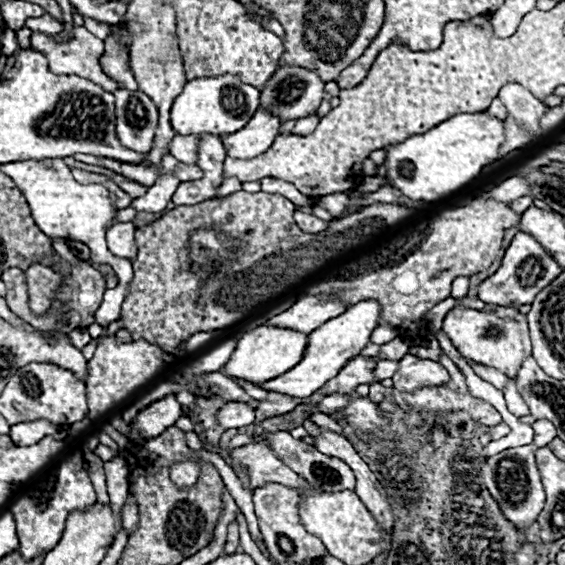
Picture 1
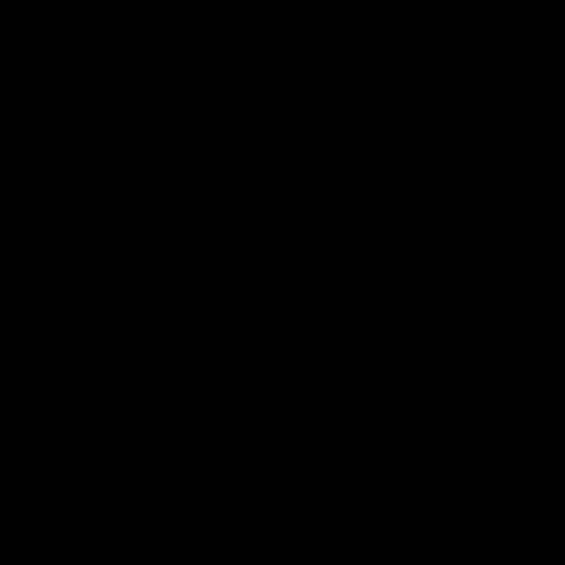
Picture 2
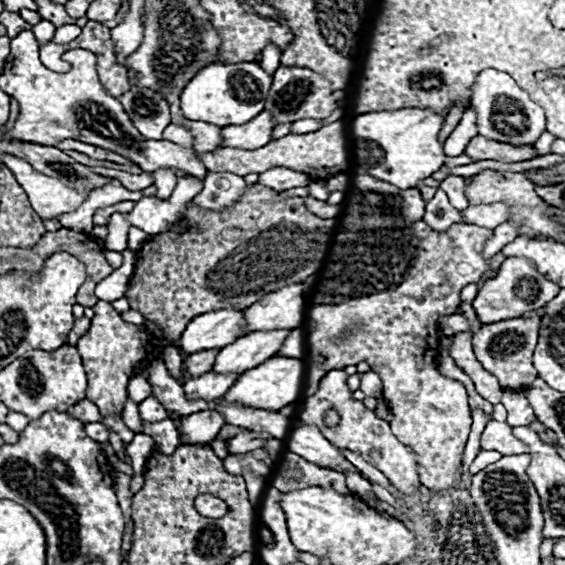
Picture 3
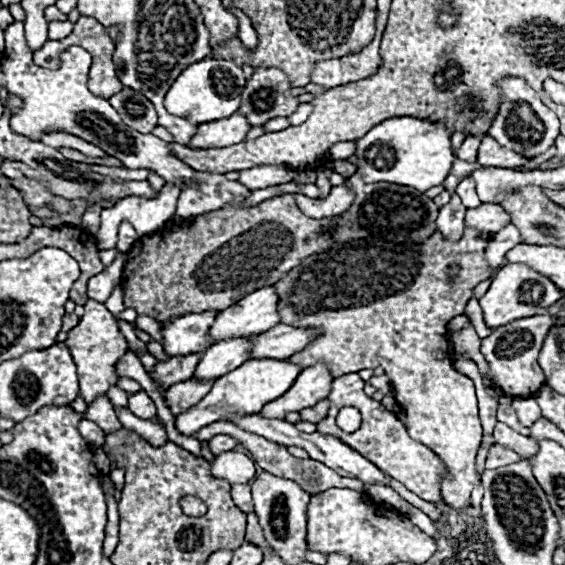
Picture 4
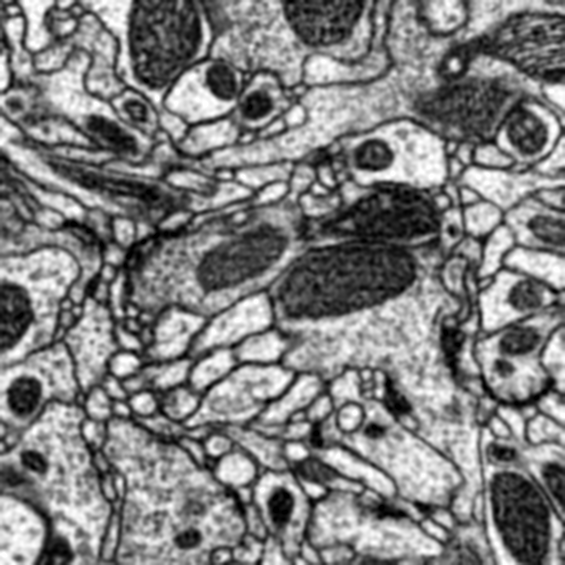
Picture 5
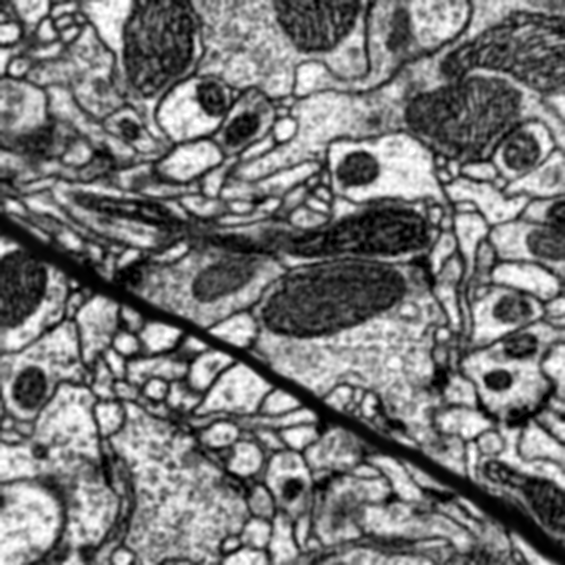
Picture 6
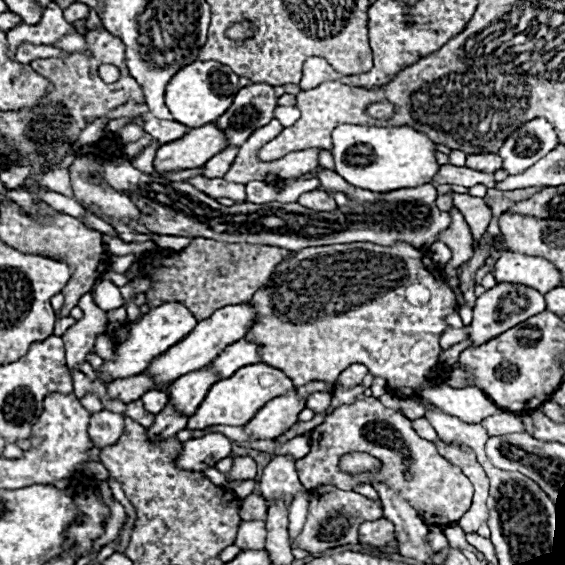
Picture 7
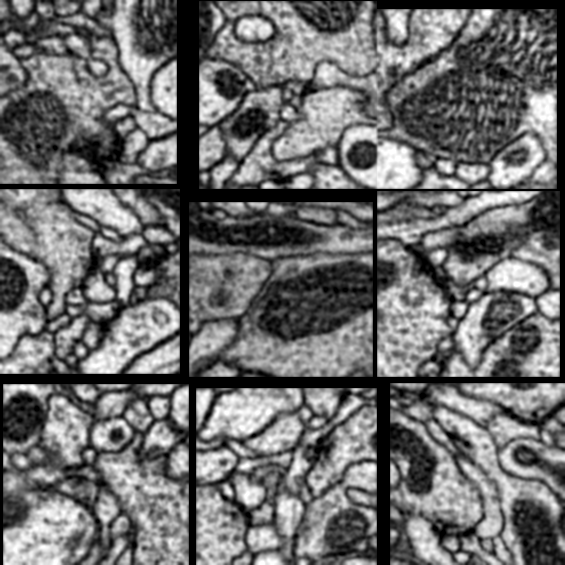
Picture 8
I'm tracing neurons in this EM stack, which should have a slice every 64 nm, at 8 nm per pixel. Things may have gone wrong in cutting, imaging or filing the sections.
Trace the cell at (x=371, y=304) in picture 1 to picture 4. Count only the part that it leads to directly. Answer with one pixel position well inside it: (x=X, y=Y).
(x=306, y=392)

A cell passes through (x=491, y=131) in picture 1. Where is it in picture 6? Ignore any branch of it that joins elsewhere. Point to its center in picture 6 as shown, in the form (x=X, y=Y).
(x=394, y=166)

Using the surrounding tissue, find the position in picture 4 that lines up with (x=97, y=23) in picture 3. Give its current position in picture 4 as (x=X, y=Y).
(x=87, y=21)

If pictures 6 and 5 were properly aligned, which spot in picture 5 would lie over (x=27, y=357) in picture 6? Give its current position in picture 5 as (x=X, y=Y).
(x=18, y=373)

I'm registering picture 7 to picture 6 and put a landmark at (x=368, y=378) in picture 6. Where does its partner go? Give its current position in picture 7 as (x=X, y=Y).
(x=378, y=360)

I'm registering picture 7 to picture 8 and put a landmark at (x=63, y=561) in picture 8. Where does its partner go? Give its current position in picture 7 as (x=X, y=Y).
(x=61, y=554)

